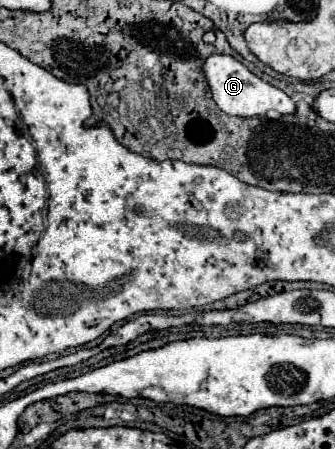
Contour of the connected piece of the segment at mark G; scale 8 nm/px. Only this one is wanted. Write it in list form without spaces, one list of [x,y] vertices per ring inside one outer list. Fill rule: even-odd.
[[[209,55],[203,71],[205,71],[207,83],[213,91],[213,99],[217,103],[217,107],[227,115],[255,117],[255,115],[265,115],[267,111],[277,111],[279,115],[295,113],[295,101],[287,93],[265,83],[263,79],[253,75],[243,63],[239,63],[237,59],[229,57],[229,55]]]

